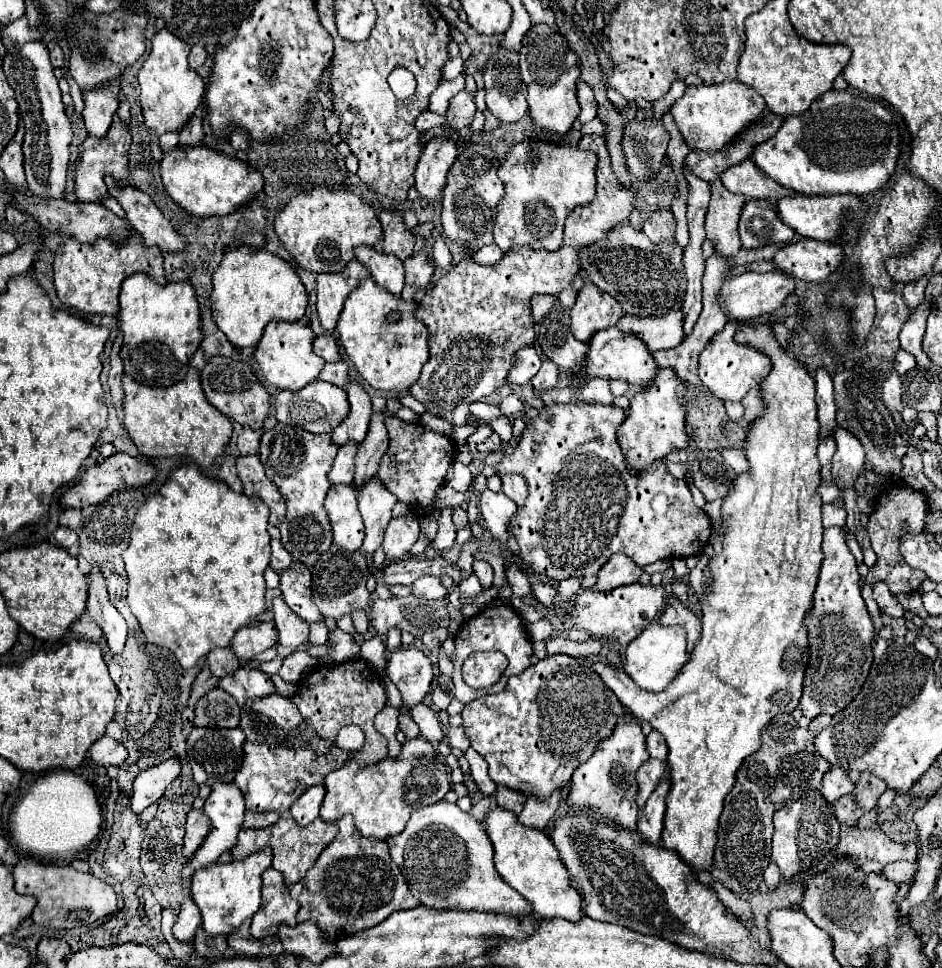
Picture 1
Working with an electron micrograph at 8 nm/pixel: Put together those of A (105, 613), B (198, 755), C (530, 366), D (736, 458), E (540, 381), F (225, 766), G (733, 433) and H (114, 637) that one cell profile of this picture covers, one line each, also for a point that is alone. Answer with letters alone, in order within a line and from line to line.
A H
B F
C
D
E
G

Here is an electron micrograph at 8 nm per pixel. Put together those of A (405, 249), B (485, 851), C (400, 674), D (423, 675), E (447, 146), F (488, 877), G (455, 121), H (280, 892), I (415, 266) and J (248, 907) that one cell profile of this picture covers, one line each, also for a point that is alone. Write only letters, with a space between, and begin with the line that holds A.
A
B F
C D
E
G
H
I
J

